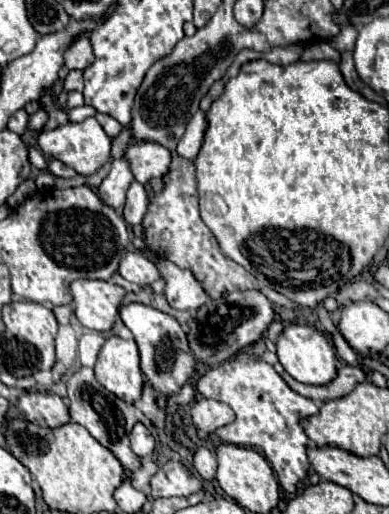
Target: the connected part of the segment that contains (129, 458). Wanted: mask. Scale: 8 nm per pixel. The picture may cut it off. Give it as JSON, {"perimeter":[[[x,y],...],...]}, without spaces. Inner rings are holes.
{"perimeter":[[[79,368],[67,380],[67,398],[69,398],[71,420],[81,424],[83,428],[87,428],[95,440],[99,440],[103,446],[107,446],[119,458],[119,462],[125,466],[127,476],[129,476],[129,470],[139,468],[139,458],[129,448],[129,432],[139,420],[145,420],[141,410],[137,410],[135,406],[117,398],[113,392],[105,390],[97,382],[97,378],[93,374],[93,368]]]}

